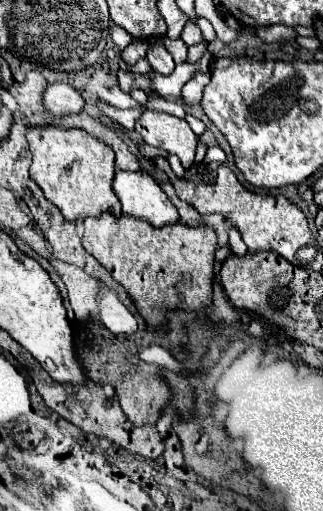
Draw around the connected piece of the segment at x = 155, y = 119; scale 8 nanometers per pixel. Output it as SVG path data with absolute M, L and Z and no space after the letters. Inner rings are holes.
M145 110L139 116L135 130L147 144L177 154L185 170L193 164L199 138L183 118L157 110Z

